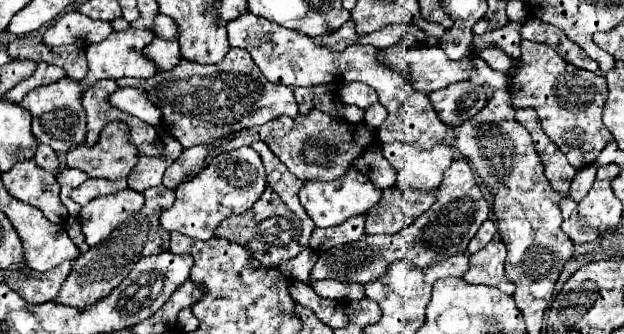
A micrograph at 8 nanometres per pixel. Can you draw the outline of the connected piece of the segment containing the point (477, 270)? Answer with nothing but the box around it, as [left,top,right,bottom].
[464,237,514,295]

